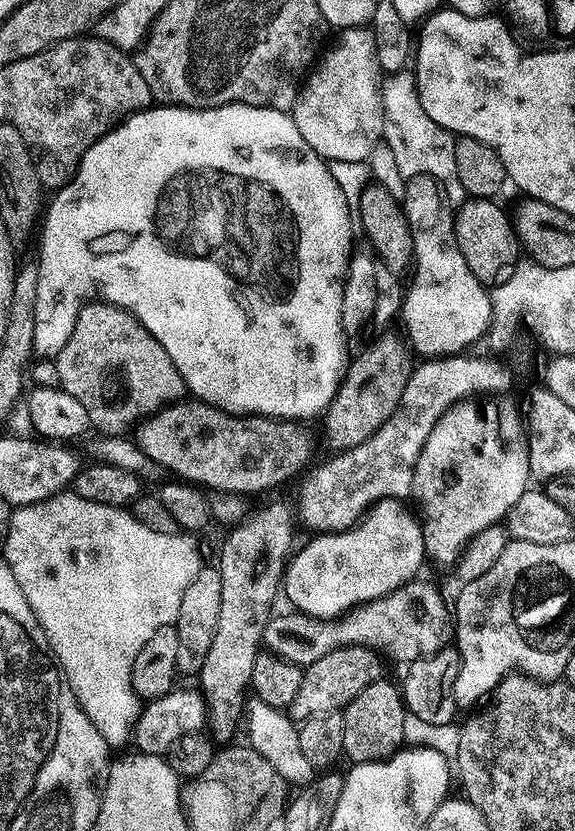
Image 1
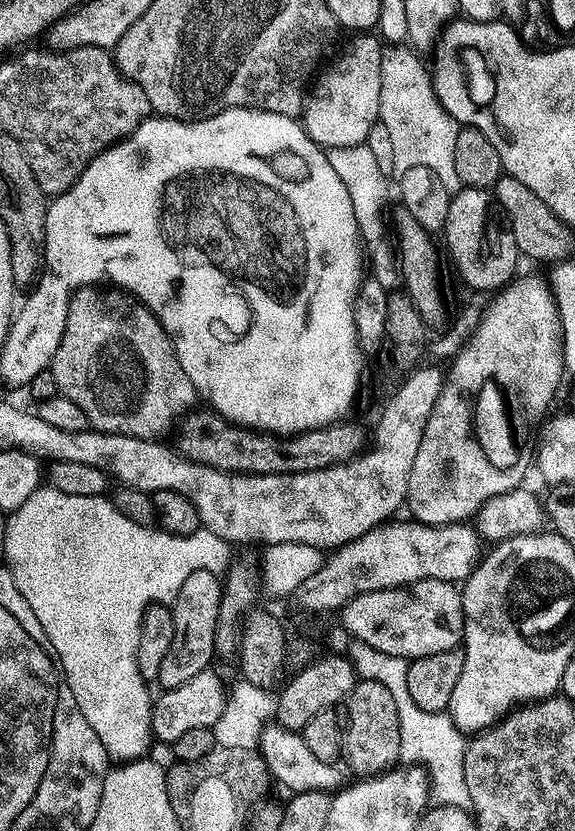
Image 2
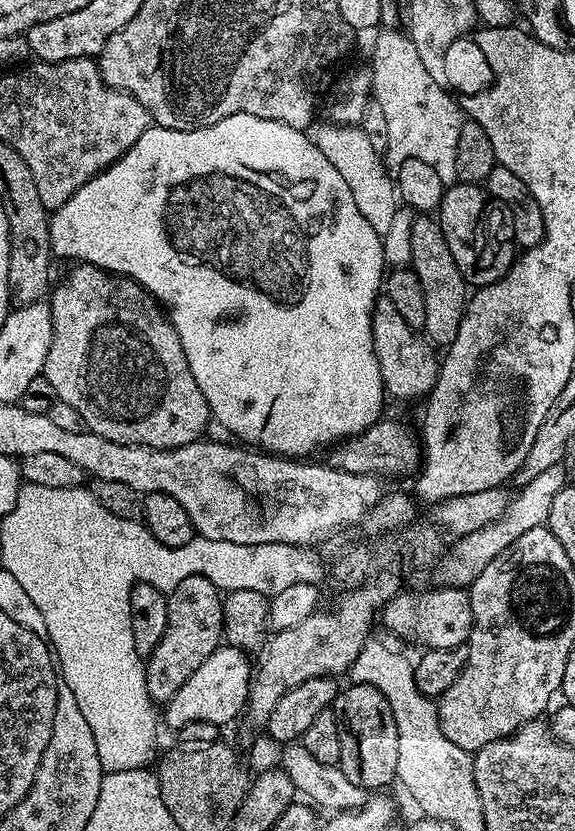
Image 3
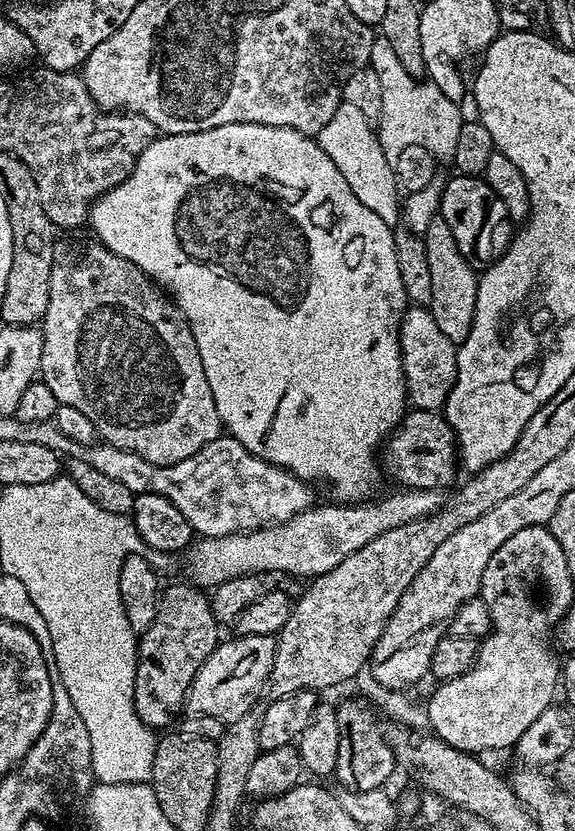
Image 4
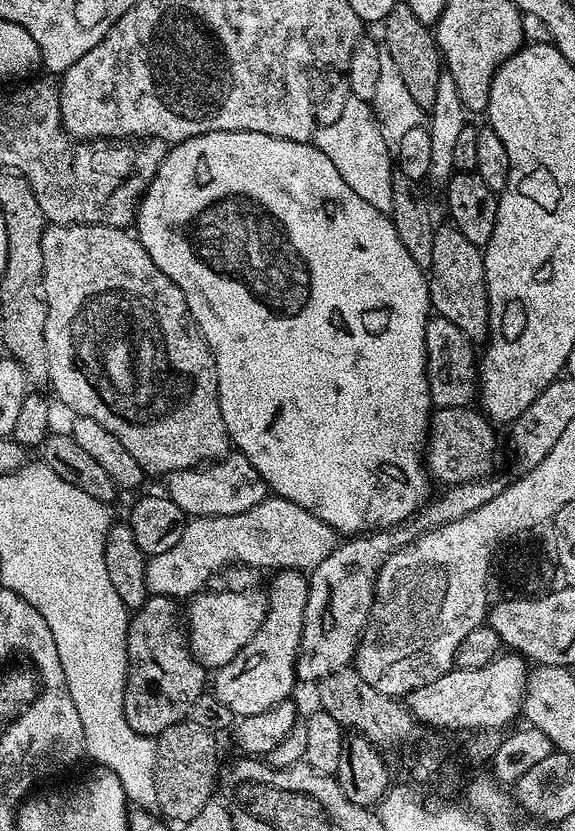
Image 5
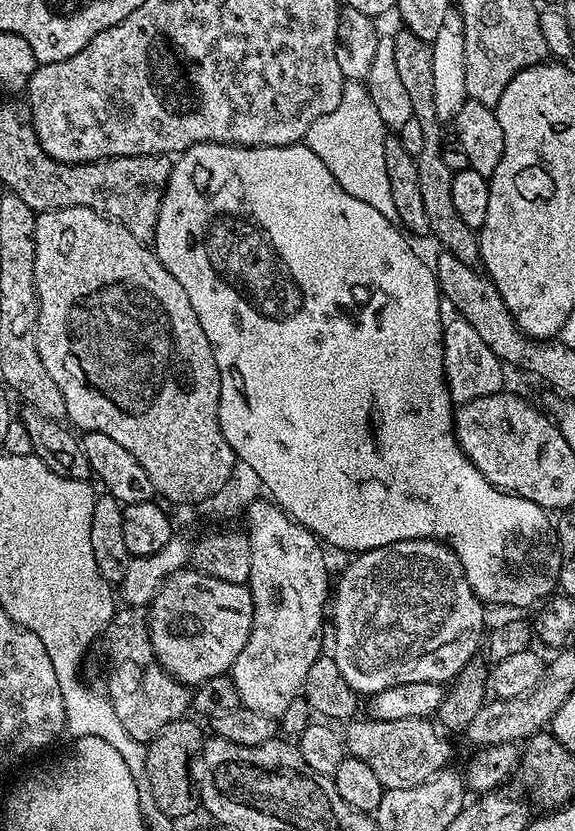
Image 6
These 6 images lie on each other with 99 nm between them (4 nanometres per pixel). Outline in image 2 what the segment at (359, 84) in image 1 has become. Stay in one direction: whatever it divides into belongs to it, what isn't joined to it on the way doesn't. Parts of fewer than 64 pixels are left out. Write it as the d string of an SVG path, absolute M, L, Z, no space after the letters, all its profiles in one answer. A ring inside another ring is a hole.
M379 35L353 36L356 37L345 46L344 53L328 69L325 67L315 77L304 102L302 113L304 131L313 142L325 150L353 148L356 144L365 143L371 128L380 119L382 58L386 48Z

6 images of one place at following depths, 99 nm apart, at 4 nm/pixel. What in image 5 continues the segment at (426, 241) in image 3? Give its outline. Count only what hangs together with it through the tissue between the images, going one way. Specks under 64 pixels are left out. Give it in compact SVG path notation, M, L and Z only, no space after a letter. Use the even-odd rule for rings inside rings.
M441 223L434 234L432 266L427 273L430 308L439 319L454 322L469 340L487 341L490 336L488 322L488 287L484 281L484 257L477 245L471 244L451 223Z

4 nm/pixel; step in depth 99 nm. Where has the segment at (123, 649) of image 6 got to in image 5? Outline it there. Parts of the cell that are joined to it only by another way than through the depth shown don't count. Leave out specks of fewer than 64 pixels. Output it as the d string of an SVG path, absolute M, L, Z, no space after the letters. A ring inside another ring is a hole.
M149 595L147 603L131 613L128 621L128 685L124 688L124 713L130 730L153 738L170 726L181 723L191 713L194 702L205 695L206 669L188 651L182 639L182 628L176 625L173 601L166 596Z

